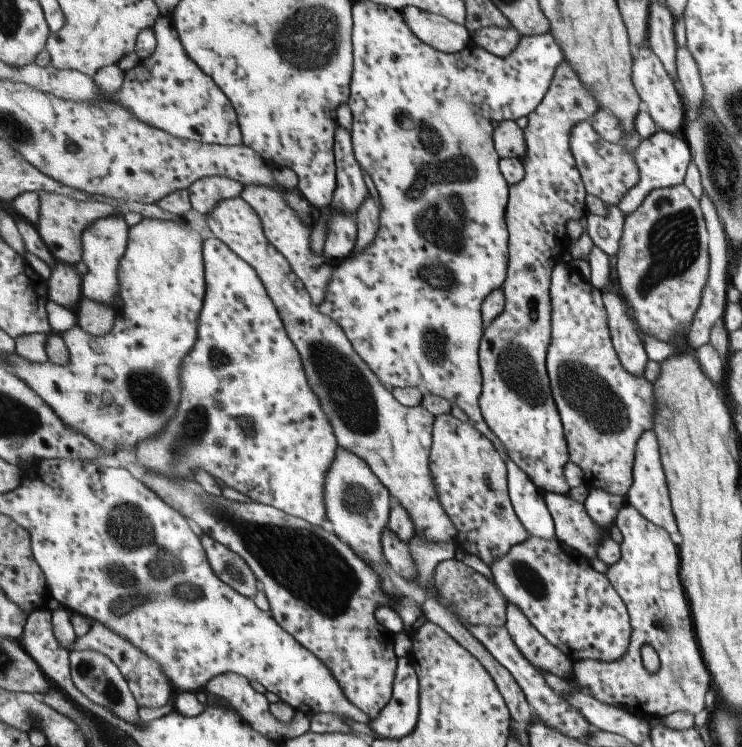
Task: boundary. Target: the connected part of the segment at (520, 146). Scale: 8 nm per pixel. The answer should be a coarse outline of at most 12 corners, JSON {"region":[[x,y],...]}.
{"region":[[515,120],[500,122],[500,158],[527,158],[527,138]]}

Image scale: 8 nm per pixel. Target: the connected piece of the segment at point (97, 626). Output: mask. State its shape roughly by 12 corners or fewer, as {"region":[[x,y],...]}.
{"region":[[91,619],[73,649],[99,650],[119,666],[139,706],[176,697],[159,664]]}

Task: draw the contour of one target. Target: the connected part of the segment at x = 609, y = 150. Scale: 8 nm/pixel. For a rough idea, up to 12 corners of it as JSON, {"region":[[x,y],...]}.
{"region":[[588,120],[570,143],[587,192],[615,206],[637,184],[632,153]]}

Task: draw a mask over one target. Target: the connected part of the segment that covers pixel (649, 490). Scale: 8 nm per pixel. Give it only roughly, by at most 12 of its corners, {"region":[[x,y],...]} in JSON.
{"region":[[656,433],[637,440],[624,499],[679,536]]}

